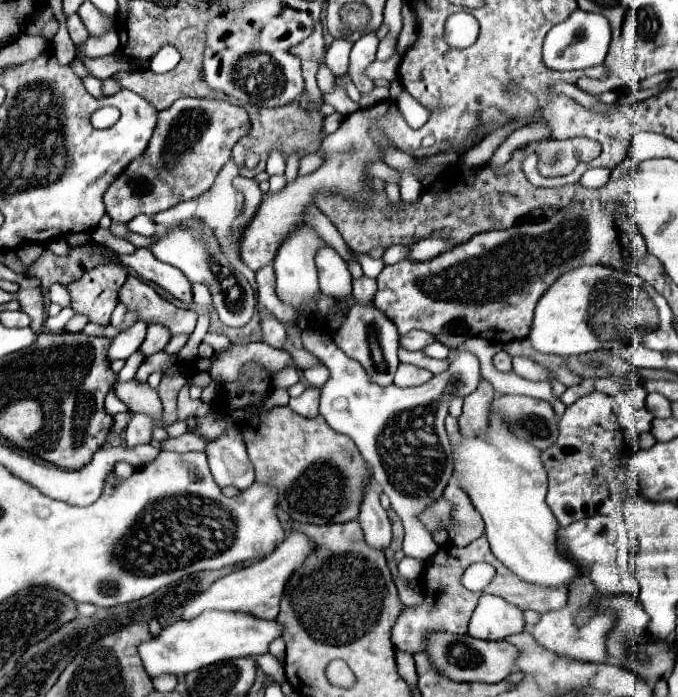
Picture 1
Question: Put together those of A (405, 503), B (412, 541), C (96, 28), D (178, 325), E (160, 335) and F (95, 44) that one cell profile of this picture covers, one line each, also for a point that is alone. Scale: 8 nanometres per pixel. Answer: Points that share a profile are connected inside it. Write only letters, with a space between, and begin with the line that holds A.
A B
C
D
E
F

